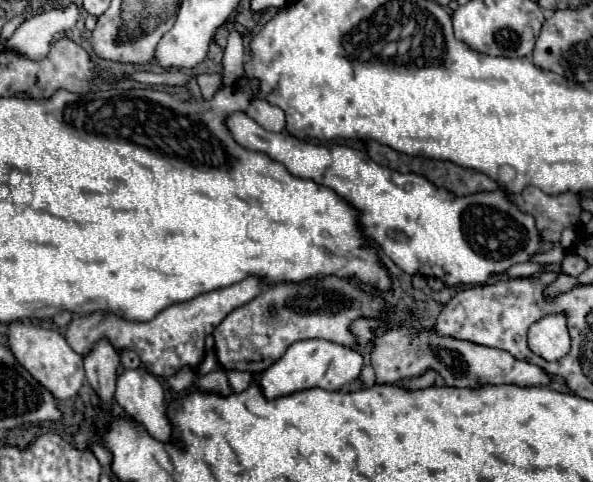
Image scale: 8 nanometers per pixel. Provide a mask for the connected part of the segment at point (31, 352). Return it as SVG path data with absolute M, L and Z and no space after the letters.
M12 322L8 328L10 338L10 350L14 352L16 360L44 386L48 388L58 400L66 400L78 394L78 390L84 384L84 366L82 356L78 356L64 340L62 334L54 330L44 330L40 326Z

